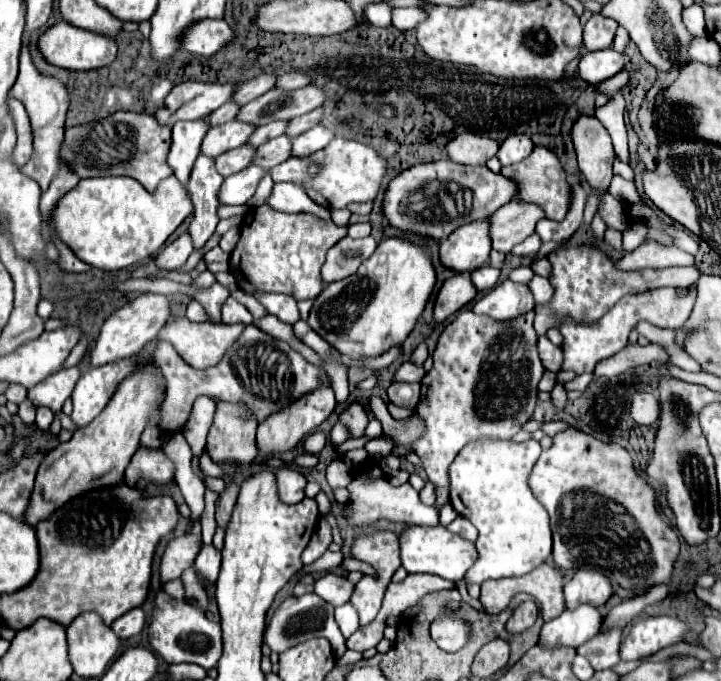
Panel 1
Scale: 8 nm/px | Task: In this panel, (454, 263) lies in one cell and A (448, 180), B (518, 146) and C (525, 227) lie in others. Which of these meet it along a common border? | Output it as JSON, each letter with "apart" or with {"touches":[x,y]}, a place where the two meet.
{"A":{"touches":[462,224]},"B":"apart","C":{"touches":[490,231]}}

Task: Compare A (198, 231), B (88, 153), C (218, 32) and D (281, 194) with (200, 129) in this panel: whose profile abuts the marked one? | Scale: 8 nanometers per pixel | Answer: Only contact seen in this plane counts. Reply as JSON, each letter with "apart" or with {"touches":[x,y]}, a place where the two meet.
{"A":{"touches":[191,169]},"B":{"touches":[169,151]},"C":"apart","D":"apart"}

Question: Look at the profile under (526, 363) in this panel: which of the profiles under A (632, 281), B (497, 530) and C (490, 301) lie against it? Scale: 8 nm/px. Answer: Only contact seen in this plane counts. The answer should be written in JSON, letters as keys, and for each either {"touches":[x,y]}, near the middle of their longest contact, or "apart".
{"A":{"touches":[533,324]},"B":{"touches":[458,453]},"C":{"touches":[498,320]}}

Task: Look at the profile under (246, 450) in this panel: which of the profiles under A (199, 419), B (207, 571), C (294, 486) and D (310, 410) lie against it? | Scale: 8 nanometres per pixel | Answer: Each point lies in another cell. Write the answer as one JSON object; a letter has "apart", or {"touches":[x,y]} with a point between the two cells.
{"A":{"touches":[209,427]},"B":"apart","C":"apart","D":{"touches":[255,441]}}

